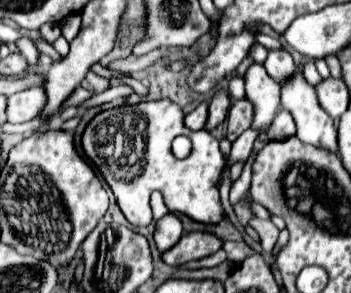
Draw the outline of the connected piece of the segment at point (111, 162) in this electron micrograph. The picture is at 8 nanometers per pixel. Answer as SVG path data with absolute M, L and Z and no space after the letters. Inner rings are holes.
M169 100L119 106L101 112L85 128L83 148L101 170L103 178L107 180L117 198L121 212L133 226L147 226L151 222L149 196L153 190L159 190L163 194L165 204L171 212L187 214L197 222L217 224L225 214L219 200L219 190L215 188L219 174L225 166L225 156L219 148L219 140L213 138L209 132L189 130L183 124L181 108ZM121 130L123 130L123 152L119 154L119 148L115 146L117 142L115 136ZM181 134L193 142L191 154L183 160L175 158L171 152L171 142Z

